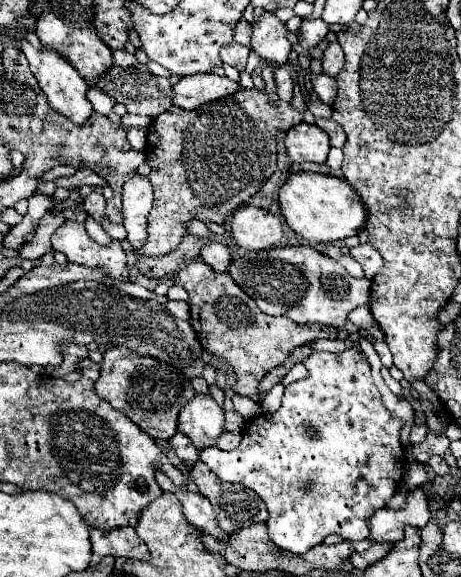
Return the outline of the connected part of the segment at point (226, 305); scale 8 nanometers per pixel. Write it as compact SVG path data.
M193 262L179 270L173 280L177 286L185 288L189 294L191 308L191 326L195 328L201 346L223 358L235 368L237 384L235 392L241 396L255 398L261 378L283 364L285 358L303 344L309 344L319 338L337 338L339 330L335 326L323 324L295 324L287 316L267 316L255 308L255 302L237 286L227 274L217 274L207 268L203 262Z

